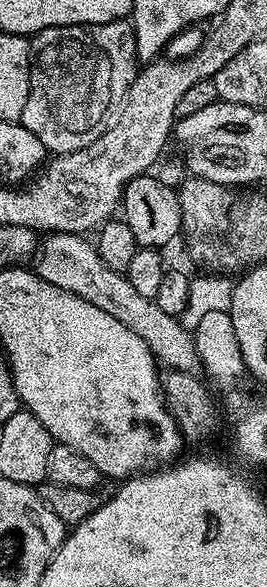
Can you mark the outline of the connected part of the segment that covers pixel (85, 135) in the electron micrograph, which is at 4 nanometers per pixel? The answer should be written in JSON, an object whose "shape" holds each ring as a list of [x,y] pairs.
{"shape":[[[126,19],[83,27],[53,27],[44,29],[30,39],[30,88],[28,101],[22,110],[21,124],[44,145],[47,152],[67,155],[76,149],[92,145],[114,122],[130,92],[130,82],[136,74],[134,62],[140,48],[134,36],[133,22]]]}

